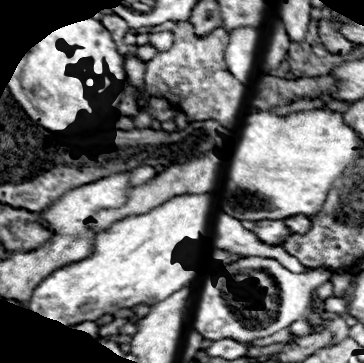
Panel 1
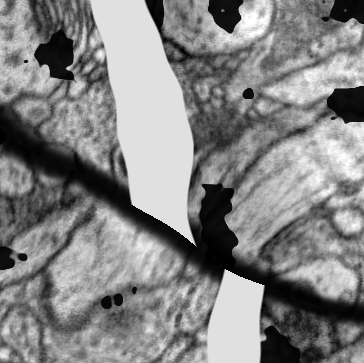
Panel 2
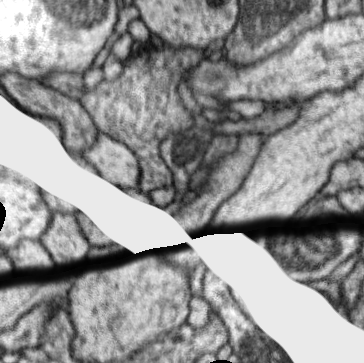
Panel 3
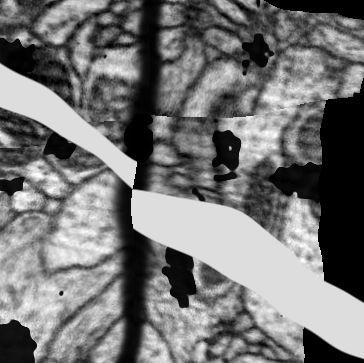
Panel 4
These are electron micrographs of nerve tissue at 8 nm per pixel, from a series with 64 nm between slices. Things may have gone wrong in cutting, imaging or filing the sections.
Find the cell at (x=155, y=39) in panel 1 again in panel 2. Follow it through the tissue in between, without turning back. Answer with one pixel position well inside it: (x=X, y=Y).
(x=78, y=86)

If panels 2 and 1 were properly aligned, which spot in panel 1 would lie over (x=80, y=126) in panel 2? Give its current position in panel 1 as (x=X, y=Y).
(x=199, y=65)

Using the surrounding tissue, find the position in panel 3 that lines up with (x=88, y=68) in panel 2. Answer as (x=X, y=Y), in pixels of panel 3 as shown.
(x=128, y=43)

